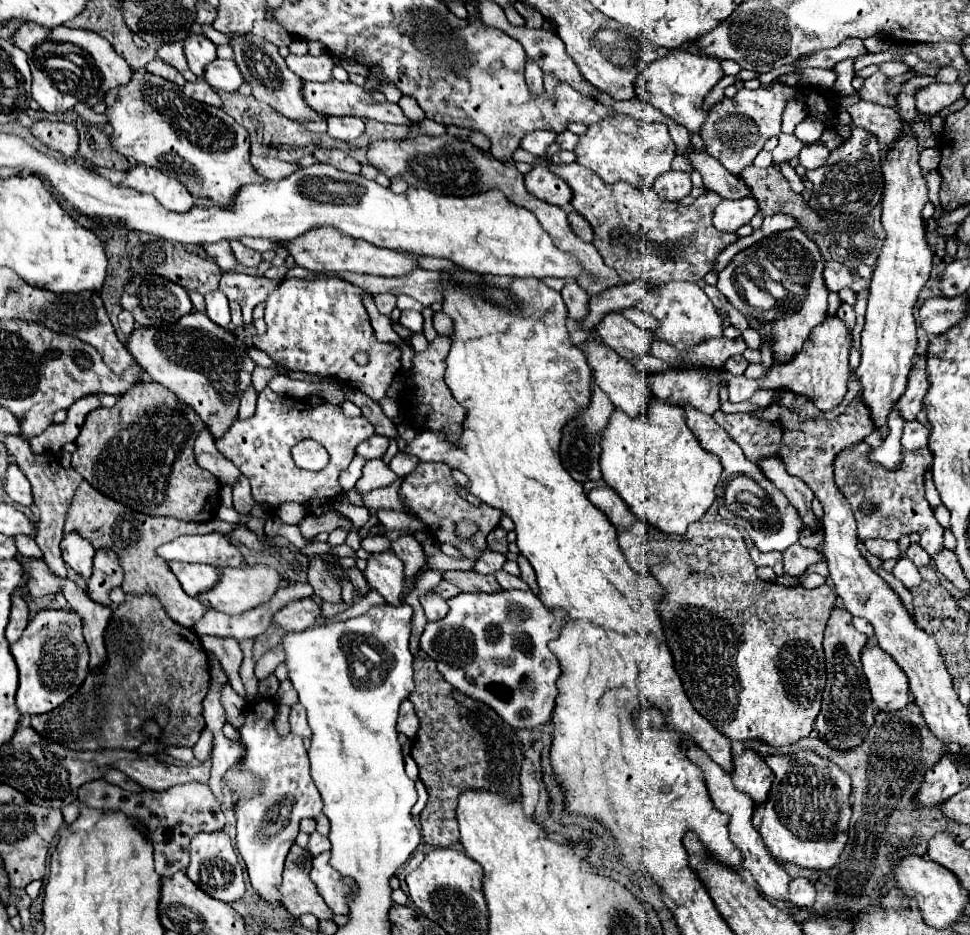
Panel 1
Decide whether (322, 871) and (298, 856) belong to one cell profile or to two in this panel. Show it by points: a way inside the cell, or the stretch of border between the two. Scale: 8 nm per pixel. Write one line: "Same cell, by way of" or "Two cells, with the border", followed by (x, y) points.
Two cells, with the border (314, 856), (310, 876), (312, 877), (312, 880), (315, 882), (315, 885), (319, 890), (320, 896), (325, 900), (327, 907), (331, 909), (334, 915)

